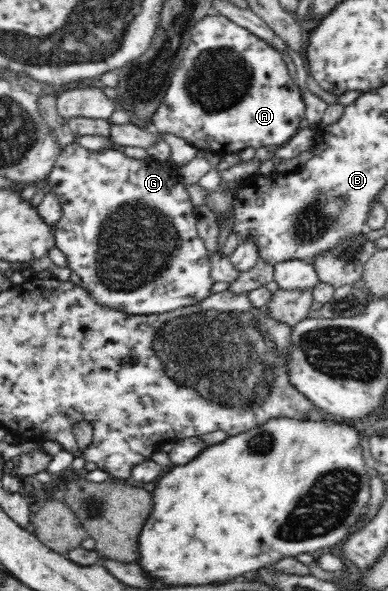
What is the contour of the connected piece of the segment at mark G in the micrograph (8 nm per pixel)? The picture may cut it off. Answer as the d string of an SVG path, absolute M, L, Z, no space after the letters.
M77 141L62 148L44 184L62 211L53 231L54 245L67 257L73 278L97 305L127 315L166 314L211 295L211 255L197 236L196 207L178 180L178 167L167 161L129 158L122 149L89 151Z

